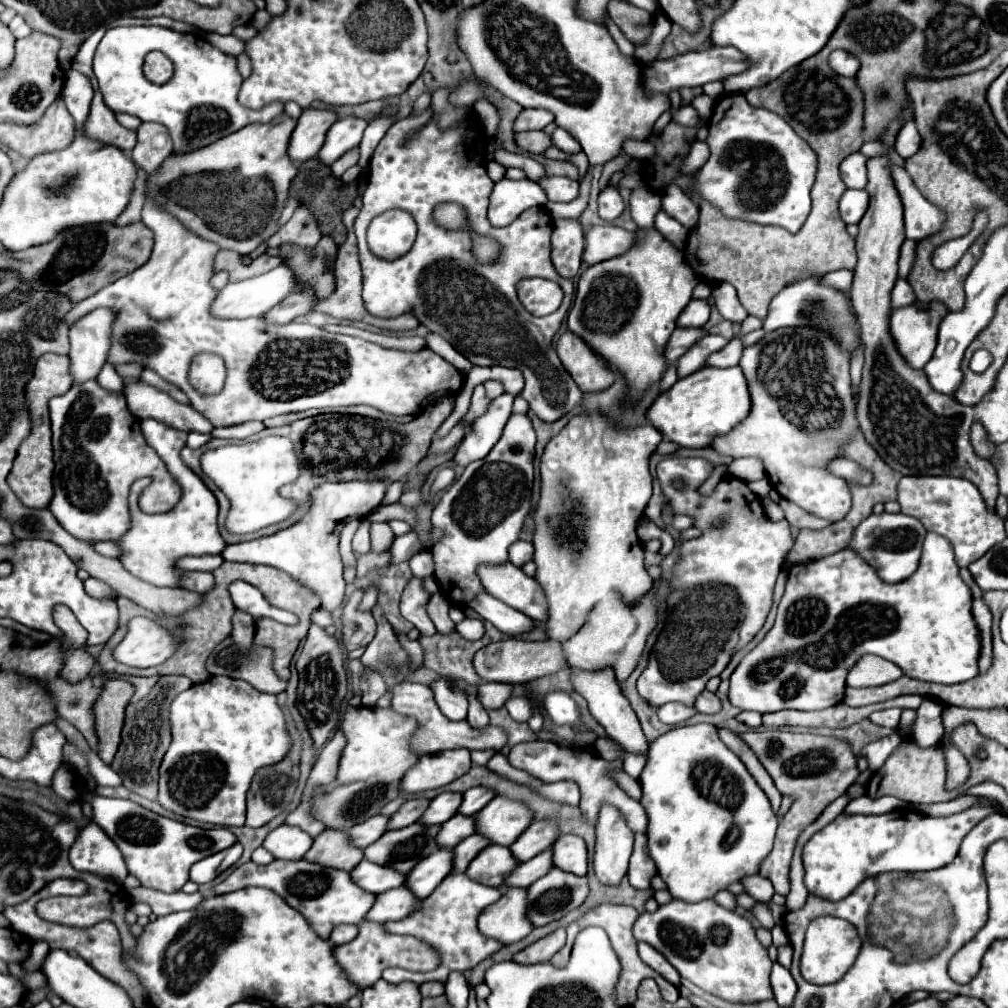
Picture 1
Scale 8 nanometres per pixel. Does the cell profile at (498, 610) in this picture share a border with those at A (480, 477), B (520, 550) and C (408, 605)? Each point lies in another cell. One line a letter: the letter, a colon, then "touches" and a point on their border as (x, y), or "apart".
A: touches (475, 597)
B: apart
C: apart

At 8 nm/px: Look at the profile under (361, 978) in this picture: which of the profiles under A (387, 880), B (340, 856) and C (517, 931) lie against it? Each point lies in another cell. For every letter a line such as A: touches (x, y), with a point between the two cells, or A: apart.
A: apart
B: apart
C: apart

